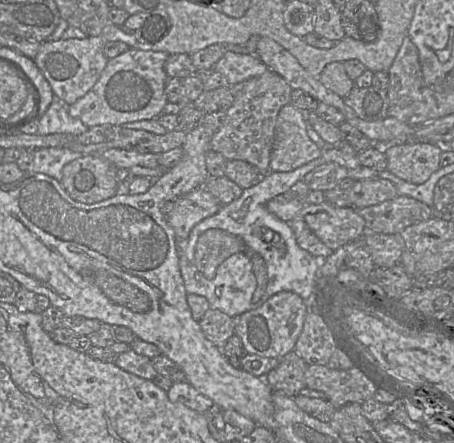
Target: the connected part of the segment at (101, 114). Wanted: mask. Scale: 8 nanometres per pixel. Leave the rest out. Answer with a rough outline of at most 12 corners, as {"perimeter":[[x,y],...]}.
{"perimeter":[[129,48],[67,106],[88,128],[157,119],[169,55]]}

